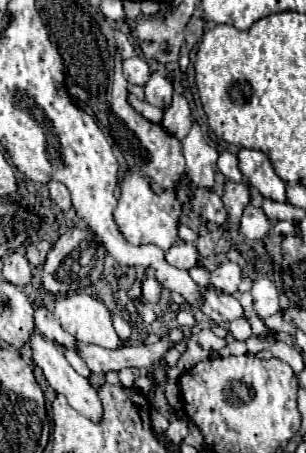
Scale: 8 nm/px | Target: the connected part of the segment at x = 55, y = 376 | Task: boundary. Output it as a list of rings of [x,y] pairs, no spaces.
[[[34,330],[34,332],[30,334],[28,346],[30,346],[30,350],[32,350],[32,360],[34,360],[34,364],[36,364],[38,368],[42,368],[42,372],[44,372],[48,384],[50,384],[58,394],[66,396],[66,400],[70,402],[70,406],[72,406],[74,410],[78,410],[78,412],[84,414],[86,418],[98,422],[98,418],[102,416],[102,404],[100,404],[100,398],[98,398],[96,390],[88,384],[88,380],[86,380],[84,376],[80,376],[80,374],[66,362],[66,358],[64,358],[62,350],[58,348],[58,344],[54,344],[52,340],[40,336],[40,334]]]

